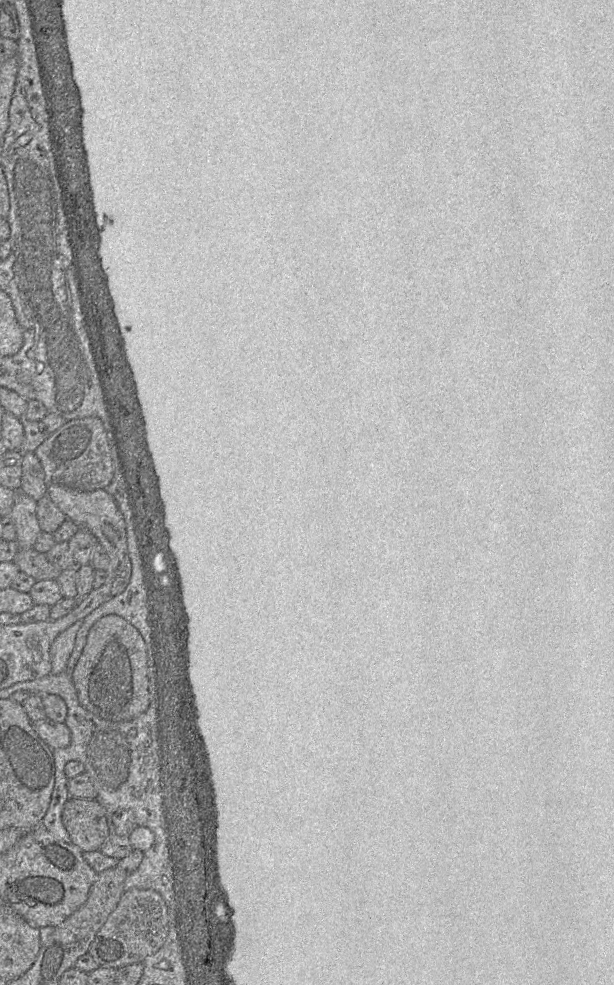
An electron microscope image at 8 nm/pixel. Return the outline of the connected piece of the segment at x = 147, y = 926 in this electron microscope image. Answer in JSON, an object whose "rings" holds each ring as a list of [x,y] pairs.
{"rings":[[[127,889],[96,933],[88,953],[99,967],[119,969],[141,963],[162,946],[167,931],[167,908],[162,897],[153,890]]]}

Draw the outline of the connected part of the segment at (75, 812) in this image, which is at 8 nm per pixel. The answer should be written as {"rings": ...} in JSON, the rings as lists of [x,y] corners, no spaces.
{"rings":[[[69,798],[62,822],[71,843],[82,852],[100,851],[109,836],[107,812],[96,799]]]}

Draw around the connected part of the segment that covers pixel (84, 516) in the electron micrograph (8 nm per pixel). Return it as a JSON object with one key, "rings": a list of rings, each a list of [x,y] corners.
{"rings":[[[58,484],[49,485],[47,495],[66,519],[73,521],[80,529],[89,531],[103,547],[109,557],[109,568],[106,570],[107,581],[103,586],[111,587],[118,566],[127,555],[125,522],[112,496],[105,489],[80,491]]]}

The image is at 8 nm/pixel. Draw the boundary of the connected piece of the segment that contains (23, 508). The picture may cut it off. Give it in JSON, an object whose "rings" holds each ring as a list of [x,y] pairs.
{"rings":[[[16,491],[9,516],[16,529],[18,549],[33,549],[34,543],[41,532],[37,520],[37,501],[22,491]]]}

